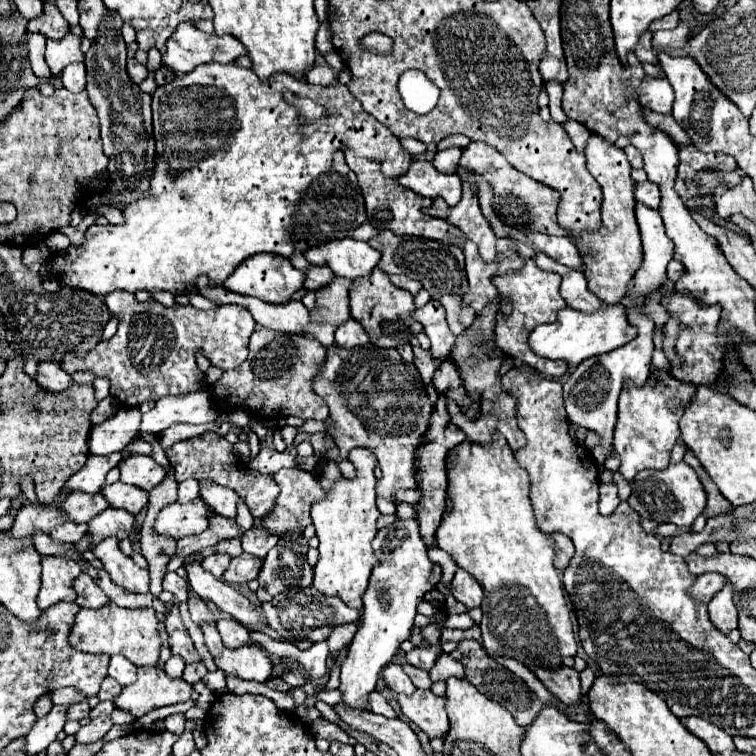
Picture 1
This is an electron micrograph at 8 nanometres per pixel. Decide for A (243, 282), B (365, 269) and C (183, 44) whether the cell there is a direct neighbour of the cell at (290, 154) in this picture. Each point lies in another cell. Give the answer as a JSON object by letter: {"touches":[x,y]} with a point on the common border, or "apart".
{"A":{"touches":[251,257]},"B":{"touches":[326,242]},"C":{"touches":[204,64]}}

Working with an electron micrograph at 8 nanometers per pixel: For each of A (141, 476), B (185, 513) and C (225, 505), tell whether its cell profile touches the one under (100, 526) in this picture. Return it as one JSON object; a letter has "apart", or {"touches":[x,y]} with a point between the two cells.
{"A":"apart","B":"apart","C":"apart"}

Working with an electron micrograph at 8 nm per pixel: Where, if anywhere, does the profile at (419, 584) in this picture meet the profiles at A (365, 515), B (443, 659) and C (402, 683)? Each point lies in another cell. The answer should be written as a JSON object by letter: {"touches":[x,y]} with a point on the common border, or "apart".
{"A":{"touches":[371,571]},"B":"apart","C":{"touches":[383,667]}}

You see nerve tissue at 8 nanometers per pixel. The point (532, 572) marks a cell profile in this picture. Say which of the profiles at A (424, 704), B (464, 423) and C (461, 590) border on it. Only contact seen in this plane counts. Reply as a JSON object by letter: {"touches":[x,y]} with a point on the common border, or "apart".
{"A":"apart","B":{"touches":[478,442]},"C":{"touches":[477,582]}}

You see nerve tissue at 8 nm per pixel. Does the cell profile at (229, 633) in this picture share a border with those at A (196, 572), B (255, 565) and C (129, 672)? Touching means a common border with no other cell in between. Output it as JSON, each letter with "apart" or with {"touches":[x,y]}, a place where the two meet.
{"A":{"touches":[237,620]},"B":"apart","C":"apart"}

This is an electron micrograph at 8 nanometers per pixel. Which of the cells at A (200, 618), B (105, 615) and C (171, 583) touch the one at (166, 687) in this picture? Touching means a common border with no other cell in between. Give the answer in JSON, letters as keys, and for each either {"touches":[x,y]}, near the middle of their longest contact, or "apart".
{"A":"apart","B":{"touches":[148,666]},"C":"apart"}

